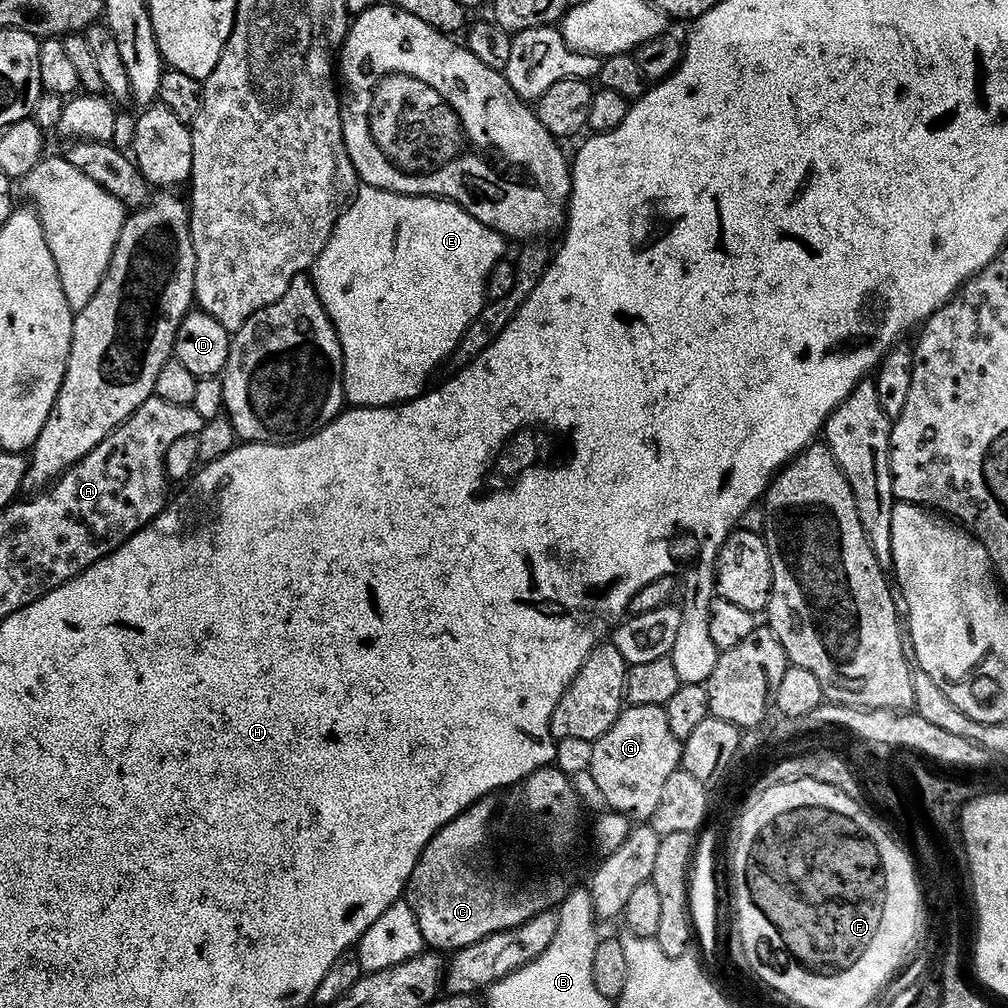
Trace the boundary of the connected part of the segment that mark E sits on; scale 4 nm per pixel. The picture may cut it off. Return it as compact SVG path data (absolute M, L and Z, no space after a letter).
M361 187L354 199L340 215L340 221L332 231L332 237L321 256L316 257L314 279L316 289L322 298L332 326L340 338L340 354L342 357L342 375L344 377L344 394L349 405L358 408L391 408L407 404L410 400L418 400L424 395L432 375L440 368L440 363L447 356L456 356L464 342L464 335L469 328L481 319L486 307L486 285L488 276L496 269L496 265L505 259L505 237L492 228L486 227L465 205L435 196L399 196L396 192L383 192L380 188Z

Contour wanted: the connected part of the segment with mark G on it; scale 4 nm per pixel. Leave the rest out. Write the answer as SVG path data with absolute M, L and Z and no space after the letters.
M661 706L625 707L618 722L614 722L612 729L601 740L595 741L591 748L590 771L594 782L598 782L598 790L602 790L605 805L613 813L627 816L629 821L651 821L658 810L658 802L662 802L662 790L666 790L666 782L670 782L672 775L681 771L684 759L682 742L674 738L674 730L670 730L667 711Z

